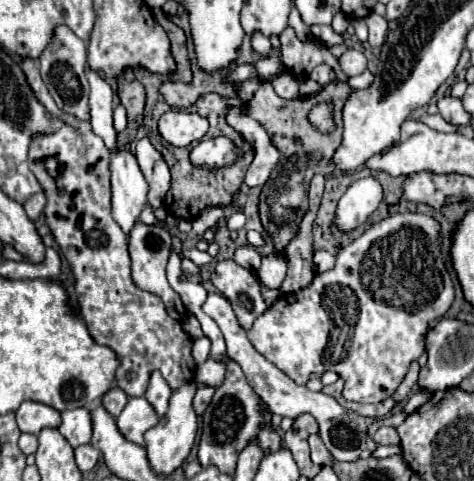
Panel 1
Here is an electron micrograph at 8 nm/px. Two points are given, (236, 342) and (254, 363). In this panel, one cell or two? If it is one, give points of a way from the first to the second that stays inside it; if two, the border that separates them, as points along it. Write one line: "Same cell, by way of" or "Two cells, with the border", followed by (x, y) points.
Same cell, by way of (242, 353)

